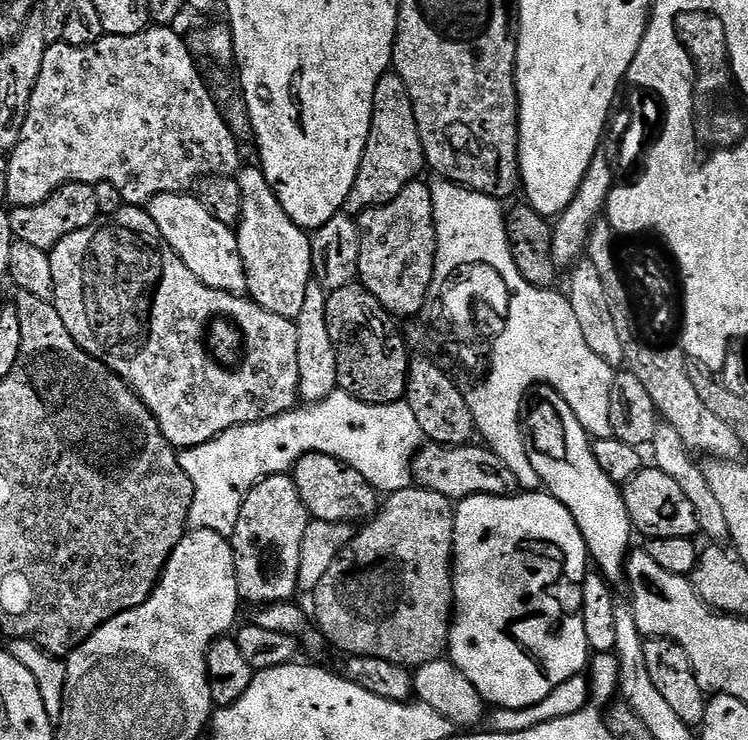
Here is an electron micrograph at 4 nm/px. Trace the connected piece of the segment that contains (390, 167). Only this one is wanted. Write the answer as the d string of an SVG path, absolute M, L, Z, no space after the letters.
M389 70L378 82L374 90L374 106L370 134L354 186L348 195L347 211L359 214L368 208L376 208L393 200L407 184L413 183L420 171L425 171L426 161L422 142L418 134L418 122L414 122L414 106L406 90L406 82Z

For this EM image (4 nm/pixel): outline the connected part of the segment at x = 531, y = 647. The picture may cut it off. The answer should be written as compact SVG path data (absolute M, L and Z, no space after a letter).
M547 491L520 492L506 496L468 496L455 505L453 547L453 619L449 627L448 658L453 665L470 679L485 703L493 707L506 709L525 709L526 706L537 705L553 692L557 685L570 678L581 675L588 666L590 649L586 642L586 628L582 621L582 588L588 575L590 557L588 547L574 522L573 515L566 510L556 498Z

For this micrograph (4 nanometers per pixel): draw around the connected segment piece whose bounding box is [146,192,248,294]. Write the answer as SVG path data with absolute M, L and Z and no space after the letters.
M183 192L158 194L148 201L146 210L150 218L154 218L154 226L158 226L161 238L203 284L223 292L247 293L248 283L236 246L235 231L229 225L218 222L218 218L214 218L195 195Z

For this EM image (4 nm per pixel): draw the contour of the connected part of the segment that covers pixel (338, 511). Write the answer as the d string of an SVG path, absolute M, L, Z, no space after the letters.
M307 452L298 458L296 467L290 473L297 486L298 494L305 504L309 517L322 522L342 522L355 525L356 520L367 522L378 511L378 493L358 470L354 470L346 462L321 452Z

